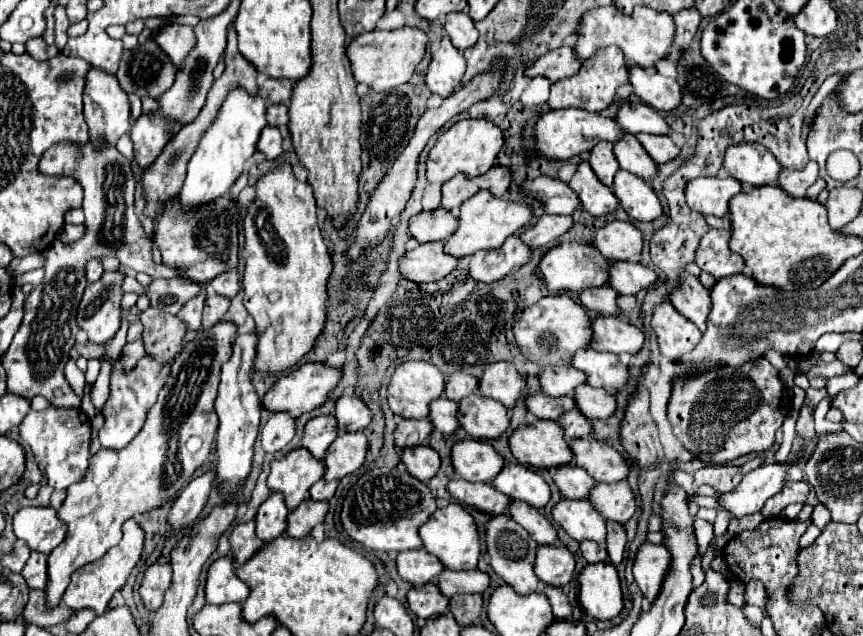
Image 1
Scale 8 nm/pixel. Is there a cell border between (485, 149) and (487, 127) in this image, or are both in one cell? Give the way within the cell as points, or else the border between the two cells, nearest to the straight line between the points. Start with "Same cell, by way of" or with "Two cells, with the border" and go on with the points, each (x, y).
Same cell, by way of (487, 138)

